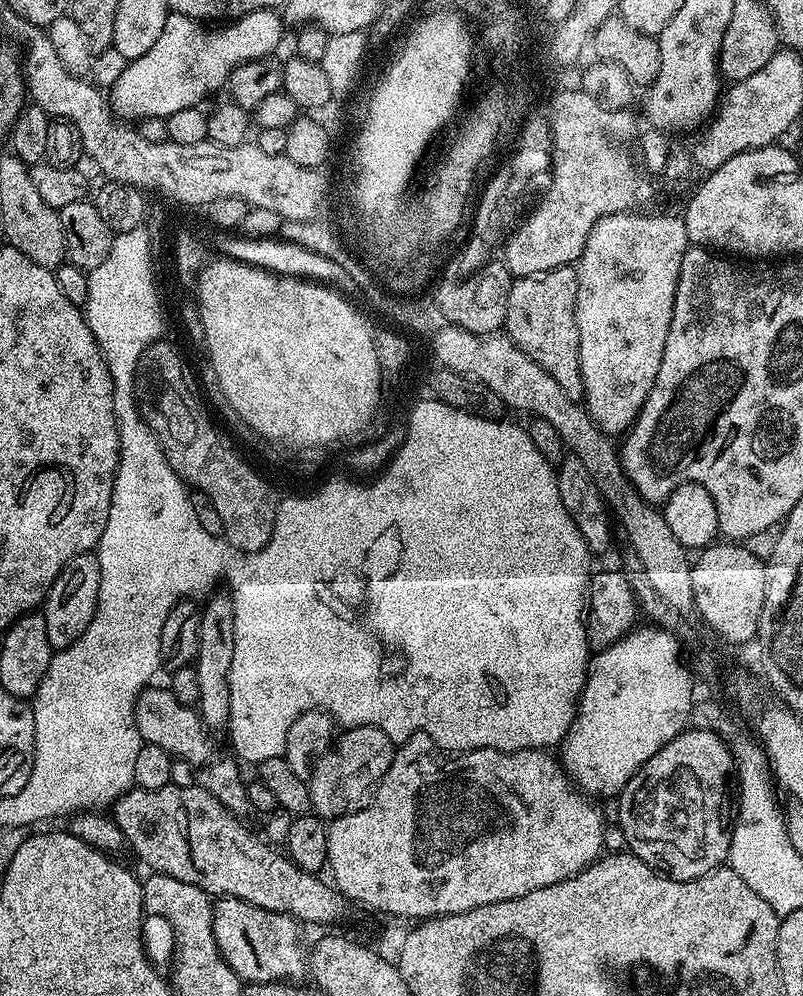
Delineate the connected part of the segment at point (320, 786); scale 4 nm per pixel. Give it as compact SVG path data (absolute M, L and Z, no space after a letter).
M356 727L343 731L316 764L307 781L311 811L324 820L356 812L371 800L377 785L389 772L395 756L395 743L376 727Z

